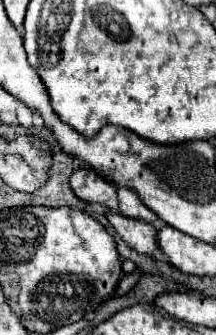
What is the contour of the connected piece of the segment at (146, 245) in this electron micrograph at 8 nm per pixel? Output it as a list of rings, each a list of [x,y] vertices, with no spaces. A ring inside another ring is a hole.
[[[107,212],[109,224],[115,228],[115,232],[137,252],[141,254],[151,254],[157,250],[155,242],[155,226],[149,222],[141,222],[135,218],[125,218],[123,214],[111,214]]]

